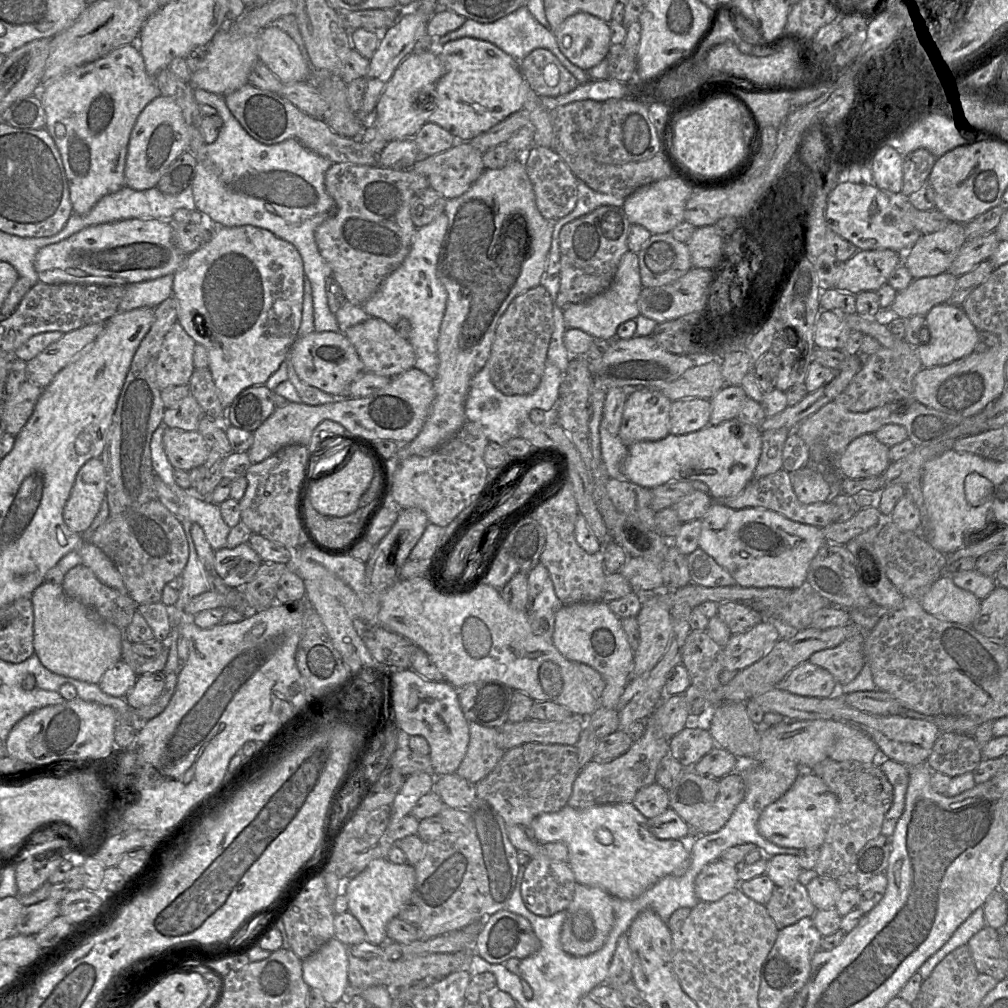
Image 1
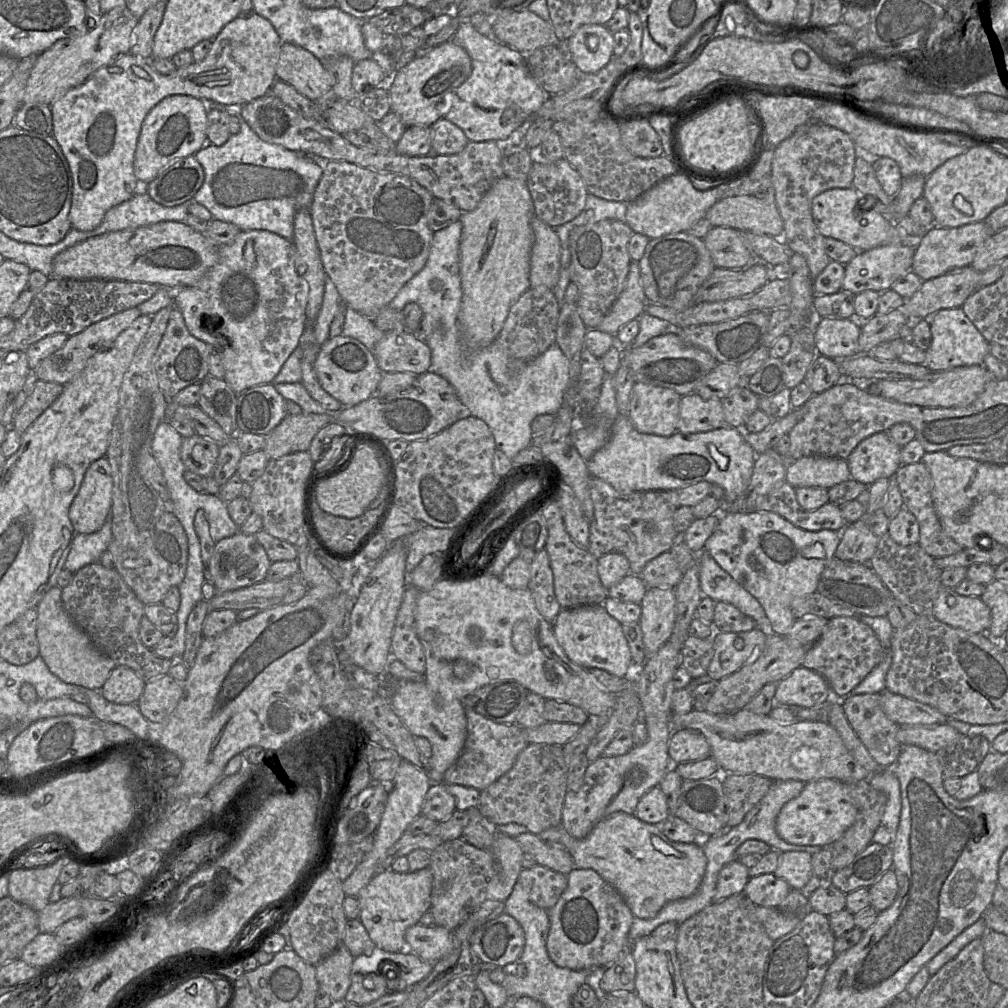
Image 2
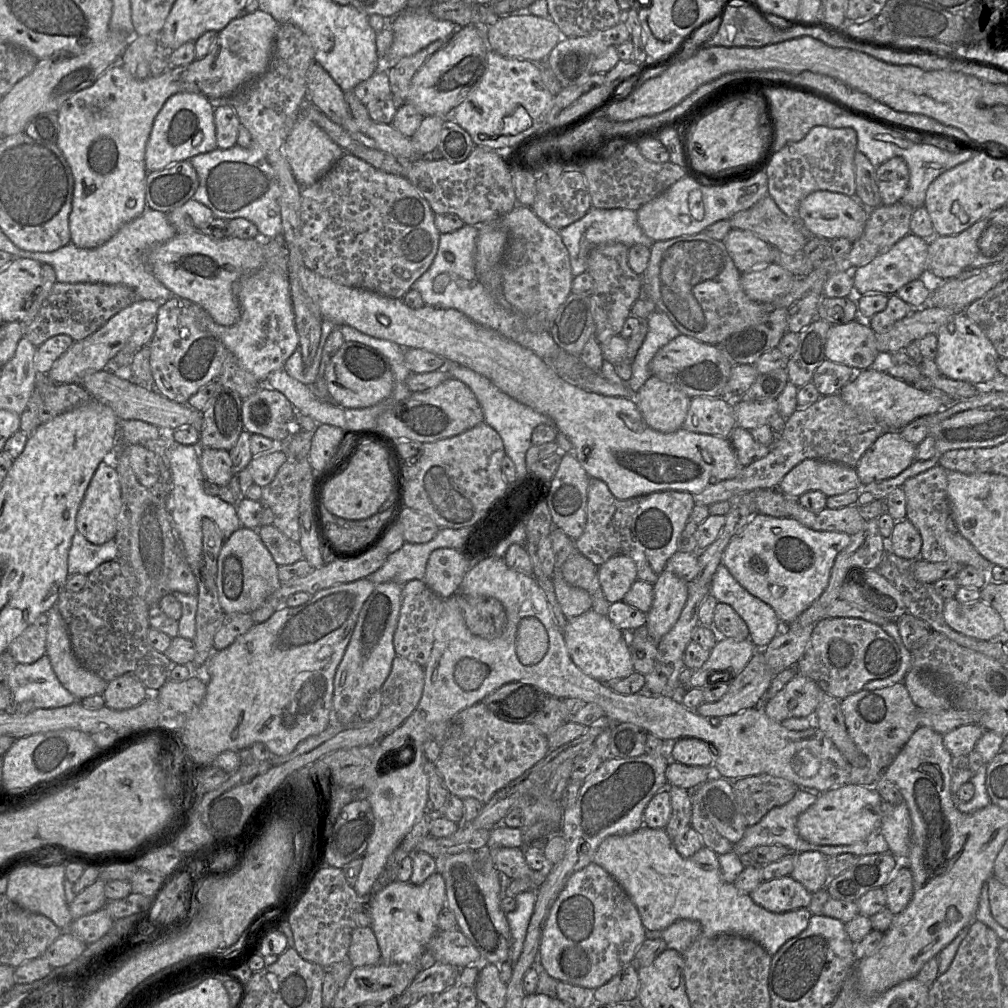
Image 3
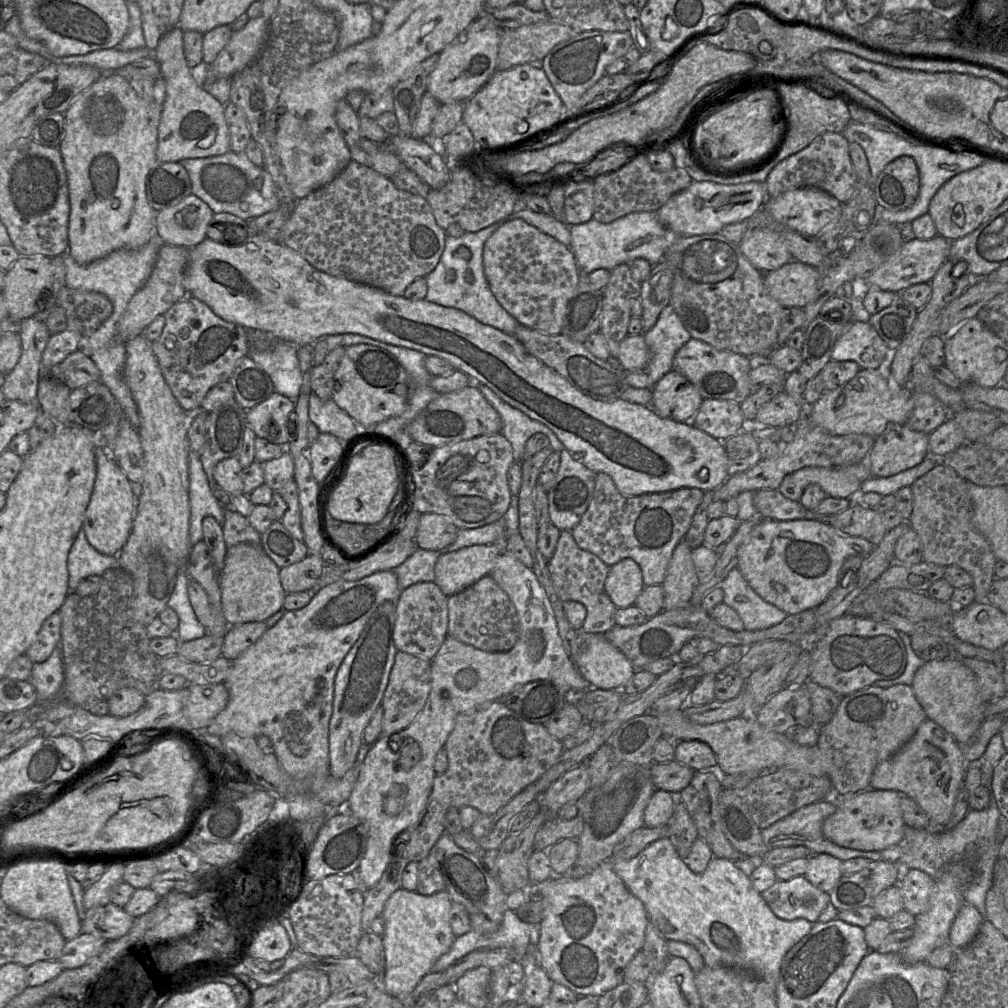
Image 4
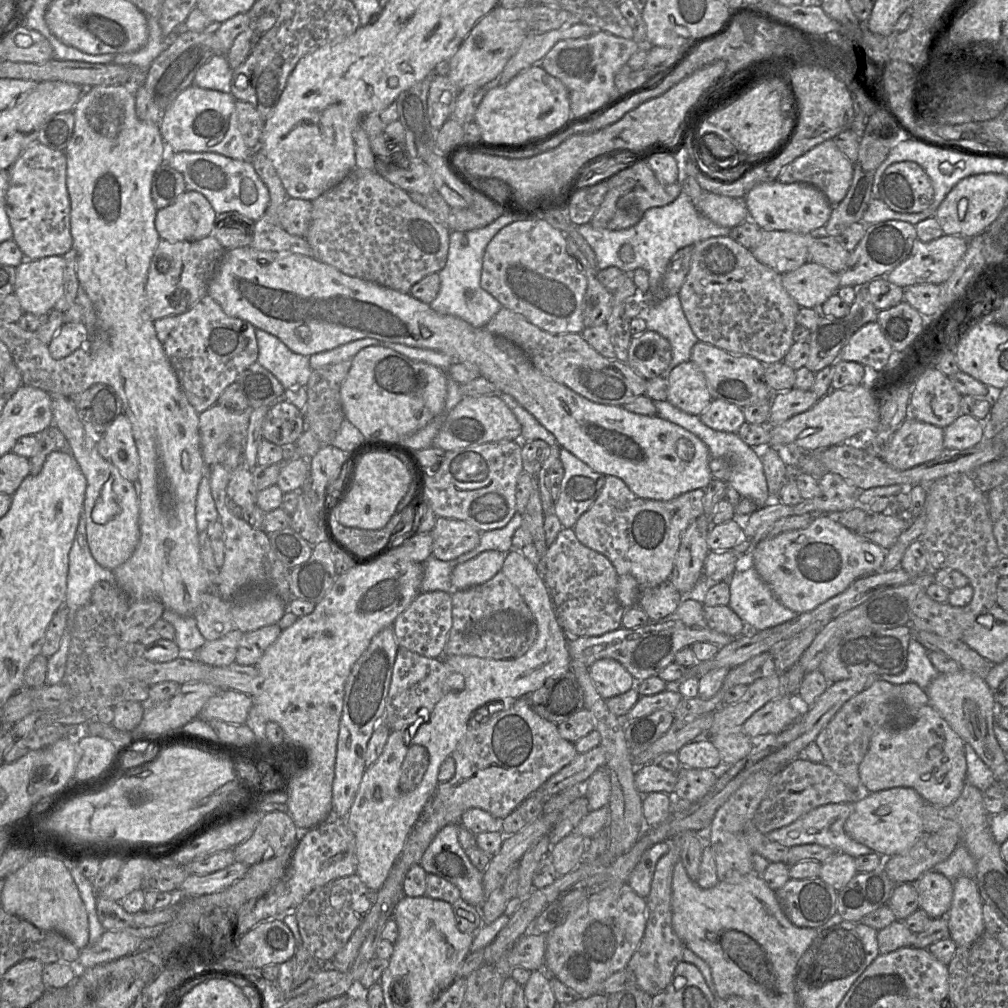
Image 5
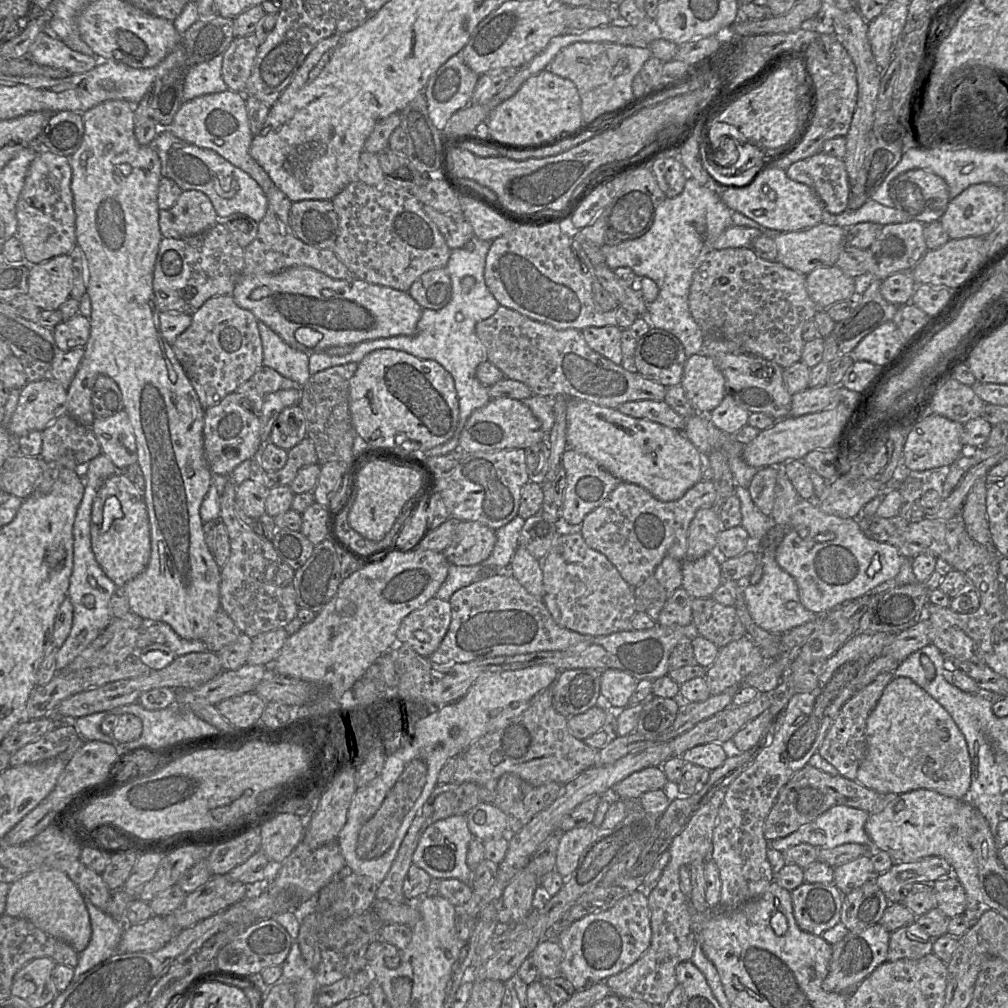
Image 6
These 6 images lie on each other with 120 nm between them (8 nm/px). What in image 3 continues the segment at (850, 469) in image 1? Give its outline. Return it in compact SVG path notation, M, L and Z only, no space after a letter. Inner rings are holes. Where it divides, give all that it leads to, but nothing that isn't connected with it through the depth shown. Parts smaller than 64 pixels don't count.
M896 430L881 435L855 466L862 485L898 476L915 461L916 445L906 441Z

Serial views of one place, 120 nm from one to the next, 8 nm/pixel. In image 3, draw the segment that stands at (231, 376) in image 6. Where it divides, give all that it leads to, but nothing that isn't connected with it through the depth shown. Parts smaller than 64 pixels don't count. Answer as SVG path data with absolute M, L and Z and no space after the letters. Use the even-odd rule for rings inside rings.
M174 295L165 303L160 303L155 319L156 331L149 343L154 389L164 397L179 404L187 404L188 399L199 389L213 380L218 380L224 360L230 353L216 334L203 328L205 315L208 313L199 305Z

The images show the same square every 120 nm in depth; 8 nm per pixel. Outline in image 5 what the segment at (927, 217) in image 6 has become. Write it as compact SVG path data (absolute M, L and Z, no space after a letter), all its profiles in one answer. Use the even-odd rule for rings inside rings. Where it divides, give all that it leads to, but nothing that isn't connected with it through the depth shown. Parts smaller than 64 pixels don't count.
M896 162L887 167L878 185L880 199L899 213L919 213L933 200L931 181L917 163Z

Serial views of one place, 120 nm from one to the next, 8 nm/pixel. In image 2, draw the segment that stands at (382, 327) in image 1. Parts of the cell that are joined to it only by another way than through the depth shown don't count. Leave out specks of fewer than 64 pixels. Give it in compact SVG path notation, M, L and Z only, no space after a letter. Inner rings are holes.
M408 331L386 332L372 350L383 373L411 372L423 374L430 370L431 350L418 336Z

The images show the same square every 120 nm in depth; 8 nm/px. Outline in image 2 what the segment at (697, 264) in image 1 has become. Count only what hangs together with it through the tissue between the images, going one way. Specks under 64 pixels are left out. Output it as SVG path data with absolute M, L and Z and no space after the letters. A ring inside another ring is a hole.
M712 227L704 237L715 268L746 268L754 256L741 238L741 231L727 227Z

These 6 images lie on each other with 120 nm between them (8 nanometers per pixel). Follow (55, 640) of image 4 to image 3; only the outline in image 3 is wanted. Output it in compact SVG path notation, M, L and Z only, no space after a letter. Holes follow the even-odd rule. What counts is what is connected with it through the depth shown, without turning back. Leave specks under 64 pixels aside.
M41 614L12 643L7 651L19 664L32 664L46 654L48 616Z

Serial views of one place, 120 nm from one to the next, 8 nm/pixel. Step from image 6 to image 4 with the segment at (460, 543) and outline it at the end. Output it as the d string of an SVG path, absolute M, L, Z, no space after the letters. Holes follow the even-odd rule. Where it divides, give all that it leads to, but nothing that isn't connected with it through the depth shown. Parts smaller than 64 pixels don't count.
M424 513L420 515L415 542L420 549L438 551L456 540L458 530L448 517Z

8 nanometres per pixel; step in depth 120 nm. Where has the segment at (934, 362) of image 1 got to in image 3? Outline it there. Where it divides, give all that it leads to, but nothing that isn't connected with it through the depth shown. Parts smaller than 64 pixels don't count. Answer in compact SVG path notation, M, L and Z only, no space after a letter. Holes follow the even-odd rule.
M964 312L956 313L935 335L938 345L934 361L942 376L976 385L991 381L999 373L997 362L1000 357L996 349L981 328Z

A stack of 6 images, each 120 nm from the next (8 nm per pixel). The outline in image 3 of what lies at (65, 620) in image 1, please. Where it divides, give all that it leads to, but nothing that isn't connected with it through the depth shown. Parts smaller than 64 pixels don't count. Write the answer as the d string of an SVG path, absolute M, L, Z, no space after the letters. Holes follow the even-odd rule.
M55 604L46 612L48 632L46 655L63 687L77 700L102 694L108 682L85 669L76 659L67 625Z

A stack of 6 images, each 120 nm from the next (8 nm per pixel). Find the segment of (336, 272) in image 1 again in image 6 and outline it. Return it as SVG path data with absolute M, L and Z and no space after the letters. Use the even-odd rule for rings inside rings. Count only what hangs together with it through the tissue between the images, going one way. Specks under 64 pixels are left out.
M357 179L350 183L339 194L337 194L332 199L332 203L339 219L339 235L337 237L333 251L336 253L338 258L346 265L346 267L352 272L352 274L355 275L356 278L364 280L368 283L383 285L396 290L408 292L412 283L422 274L431 269L447 266L449 257L451 255L451 249L448 247L444 236L441 234L437 226L423 211L422 203L409 191L402 188L396 188L387 181L385 181L383 185L370 186Z

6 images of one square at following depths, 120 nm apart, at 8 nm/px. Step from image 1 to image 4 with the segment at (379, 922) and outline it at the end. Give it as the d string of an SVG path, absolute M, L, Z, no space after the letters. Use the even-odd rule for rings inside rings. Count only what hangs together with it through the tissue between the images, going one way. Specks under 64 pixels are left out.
M403 888L396 890L382 911L385 930L382 935L386 965L383 990L396 998L408 996L435 961L449 951L455 935L450 925L451 899L446 890L424 896Z

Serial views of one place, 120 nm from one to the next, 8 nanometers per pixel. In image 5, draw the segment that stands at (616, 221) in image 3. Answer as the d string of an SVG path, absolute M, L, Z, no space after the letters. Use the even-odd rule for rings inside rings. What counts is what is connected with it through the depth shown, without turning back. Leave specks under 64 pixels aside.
M684 189L681 190L679 196L672 203L662 207L648 209L642 219L630 228L617 231L595 229L590 223L587 223L577 226L577 230L595 252L599 270L614 266L627 274L631 274L636 269L642 268L646 270L649 275L649 292L653 292L656 289L669 261L675 253L684 247L694 246L696 243L702 241L703 233L701 213L695 208Z

